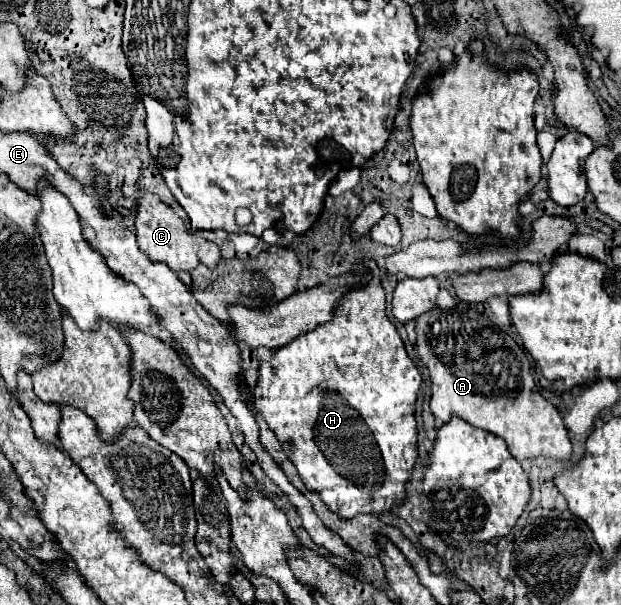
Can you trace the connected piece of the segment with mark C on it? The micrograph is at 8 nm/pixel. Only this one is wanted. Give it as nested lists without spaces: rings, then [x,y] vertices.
[[[146,193],[138,199],[136,207],[136,239],[138,247],[154,261],[164,261],[174,271],[192,271],[198,263],[204,263],[206,267],[214,267],[220,261],[220,249],[216,243],[206,241],[202,237],[196,237],[188,233],[184,221],[158,199],[154,193]]]

